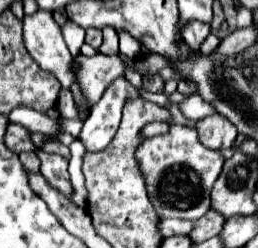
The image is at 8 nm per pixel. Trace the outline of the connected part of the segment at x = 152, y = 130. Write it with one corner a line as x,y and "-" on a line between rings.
152,122
147,124
143,130
141,130
141,135
145,138
150,138
162,134
166,134
169,131
169,124
164,122

